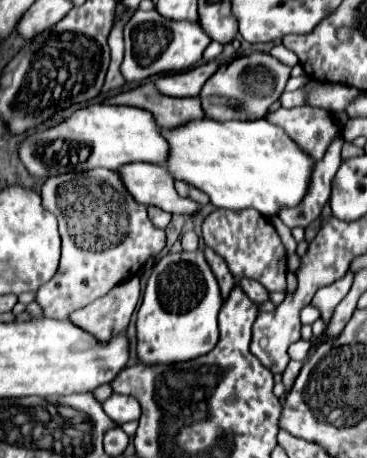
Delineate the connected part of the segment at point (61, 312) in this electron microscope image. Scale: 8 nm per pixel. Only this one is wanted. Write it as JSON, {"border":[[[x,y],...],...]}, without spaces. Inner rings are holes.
{"border":[[[95,168],[87,172],[71,172],[63,176],[53,176],[45,180],[41,188],[43,206],[53,212],[59,220],[59,234],[63,240],[61,250],[61,264],[55,276],[37,290],[37,302],[41,304],[47,318],[67,320],[73,310],[79,310],[93,300],[105,296],[113,286],[127,280],[131,274],[137,274],[139,268],[147,262],[149,256],[157,256],[165,246],[165,232],[155,228],[147,218],[147,208],[137,204],[125,186],[121,184],[119,176],[107,168]]]}

